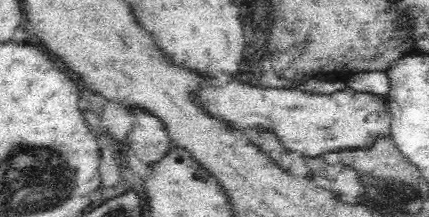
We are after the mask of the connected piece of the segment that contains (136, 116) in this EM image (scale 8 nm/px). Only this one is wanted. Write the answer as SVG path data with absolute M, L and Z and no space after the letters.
M123 106L122 109L133 118L125 134L129 150L125 165L144 178L150 174L149 164L162 158L172 144L162 121L151 112L138 106Z

